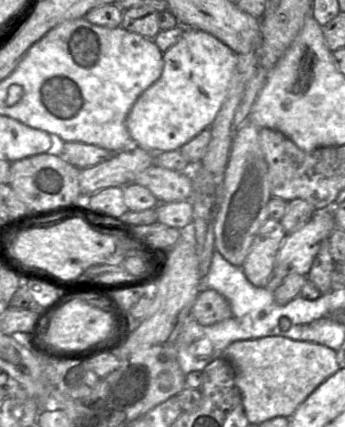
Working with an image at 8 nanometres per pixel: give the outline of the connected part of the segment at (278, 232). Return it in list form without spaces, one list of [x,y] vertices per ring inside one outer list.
[[[267,219],[256,233],[242,270],[248,281],[265,288],[276,265],[276,255],[287,233],[278,220]]]

